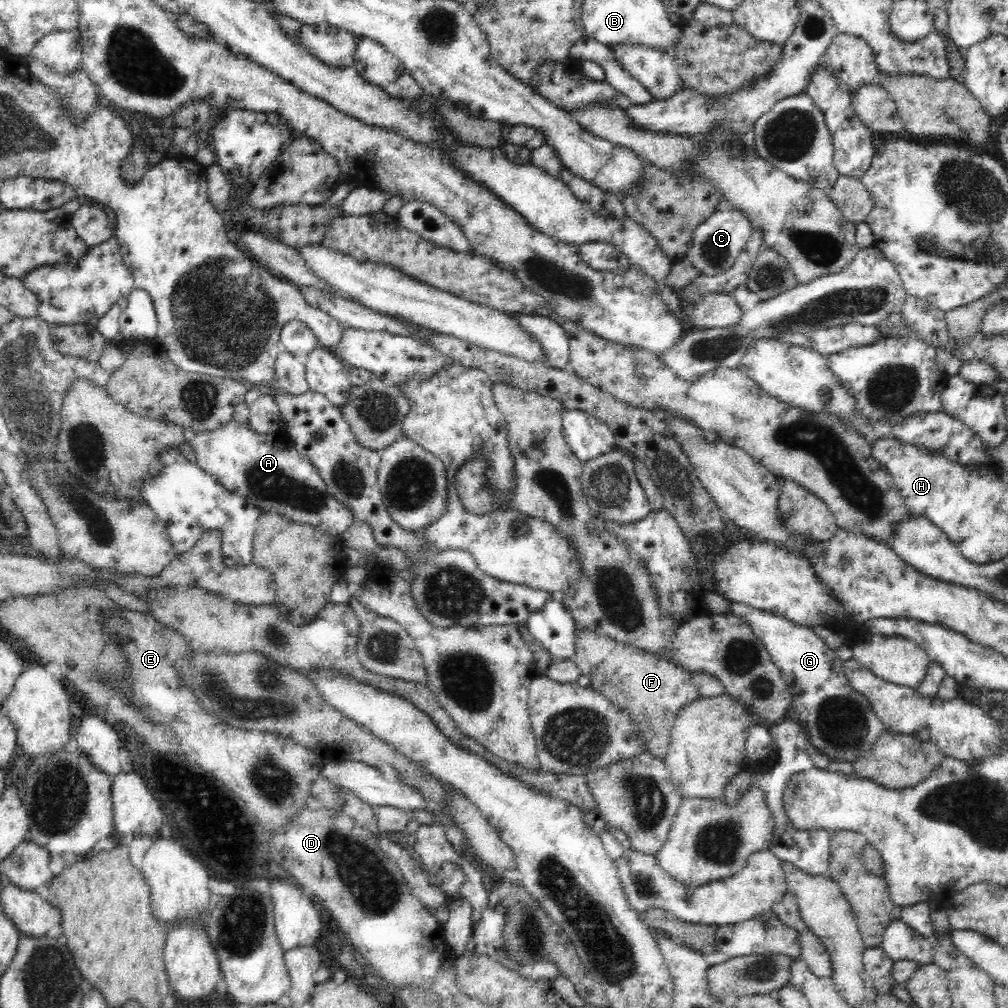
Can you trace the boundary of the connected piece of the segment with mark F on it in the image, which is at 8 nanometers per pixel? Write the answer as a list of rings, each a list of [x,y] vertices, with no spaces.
[[[578,629],[576,631],[575,662],[581,670],[581,674],[589,675],[590,686],[594,691],[616,705],[616,709],[626,711],[630,721],[636,727],[634,737],[640,741],[641,750],[648,751],[654,757],[664,760],[669,751],[671,732],[679,710],[701,698],[699,688],[693,681],[692,672],[683,670],[682,667],[673,662],[658,658],[653,653],[612,640],[608,635],[602,635],[590,631],[590,629]]]

